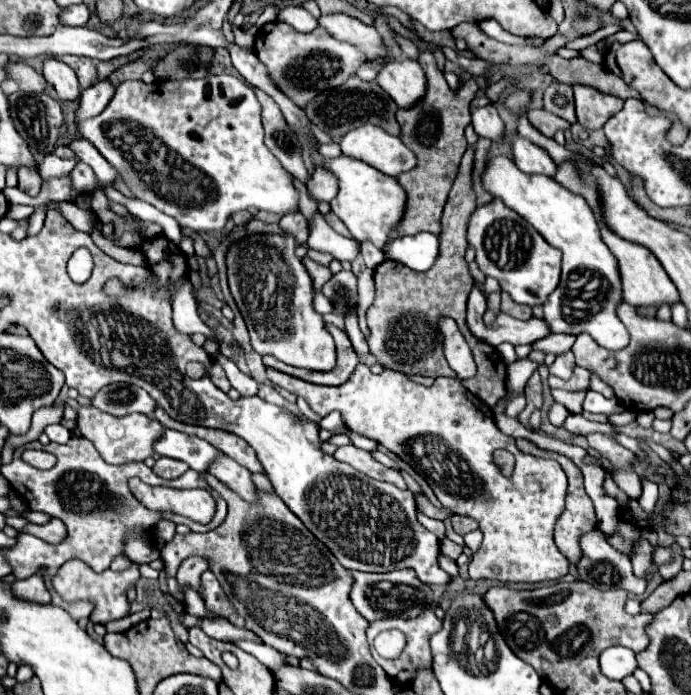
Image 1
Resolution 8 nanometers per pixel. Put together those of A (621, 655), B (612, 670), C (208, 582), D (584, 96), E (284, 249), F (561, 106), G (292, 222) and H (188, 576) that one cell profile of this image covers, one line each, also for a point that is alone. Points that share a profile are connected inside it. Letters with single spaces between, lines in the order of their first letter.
A B
C
D
E
F
G
H

